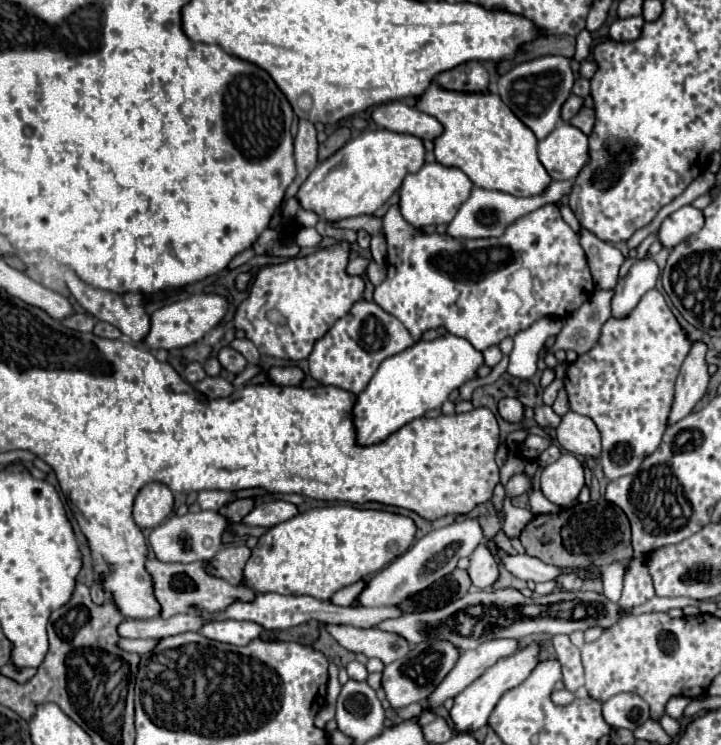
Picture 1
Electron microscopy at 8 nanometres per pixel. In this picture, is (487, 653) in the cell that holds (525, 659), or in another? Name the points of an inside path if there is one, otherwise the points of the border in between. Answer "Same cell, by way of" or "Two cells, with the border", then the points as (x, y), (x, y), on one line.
Two cells, with the border (453, 698), (471, 685), (473, 681), (481, 677), (497, 661), (517, 654), (522, 645)

